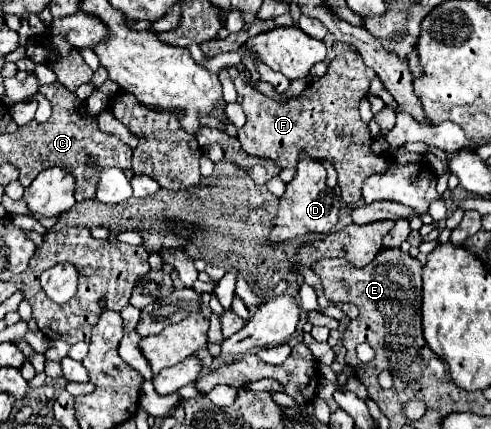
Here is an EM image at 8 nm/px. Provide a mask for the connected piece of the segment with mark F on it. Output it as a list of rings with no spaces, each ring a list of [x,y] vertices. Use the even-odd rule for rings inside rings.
[[[345,51],[329,63],[327,73],[321,79],[309,83],[299,97],[279,103],[249,87],[245,75],[241,73],[235,79],[235,87],[237,95],[243,97],[241,105],[247,115],[245,127],[239,129],[239,143],[243,151],[255,157],[273,159],[281,167],[295,167],[301,153],[311,159],[327,159],[337,171],[341,199],[347,205],[357,203],[361,199],[361,183],[373,173],[387,171],[393,163],[387,153],[375,155],[371,151],[373,137],[359,117],[359,103],[367,95],[373,77],[375,71],[365,67],[357,51]]]

